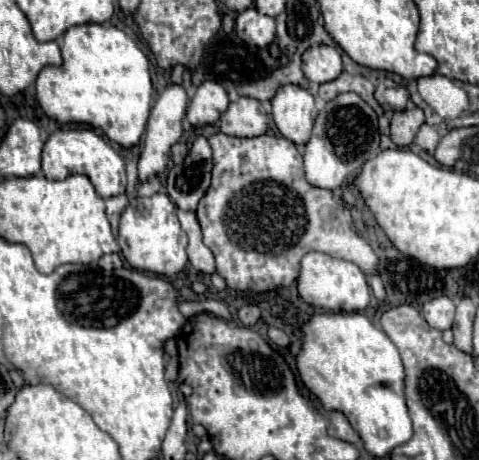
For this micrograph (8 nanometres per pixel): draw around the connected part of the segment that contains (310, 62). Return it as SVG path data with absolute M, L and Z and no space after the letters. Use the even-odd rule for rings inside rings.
M310 47L302 55L302 71L312 83L326 83L342 73L342 59L334 47Z

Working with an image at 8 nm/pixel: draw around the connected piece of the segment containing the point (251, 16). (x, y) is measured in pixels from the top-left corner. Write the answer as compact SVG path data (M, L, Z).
M248 7L236 17L236 33L242 41L254 47L266 47L274 41L276 23L268 15L260 15L256 7Z

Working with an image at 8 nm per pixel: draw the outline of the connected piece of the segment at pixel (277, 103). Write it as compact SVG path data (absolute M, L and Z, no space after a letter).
M282 85L276 89L272 97L272 119L286 139L304 145L310 139L316 115L318 109L308 89L300 85Z

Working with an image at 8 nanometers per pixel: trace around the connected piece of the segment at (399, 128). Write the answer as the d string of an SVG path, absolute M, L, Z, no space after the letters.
M408 107L404 111L396 111L390 121L390 137L398 147L408 147L420 125L424 123L424 111L420 107Z

